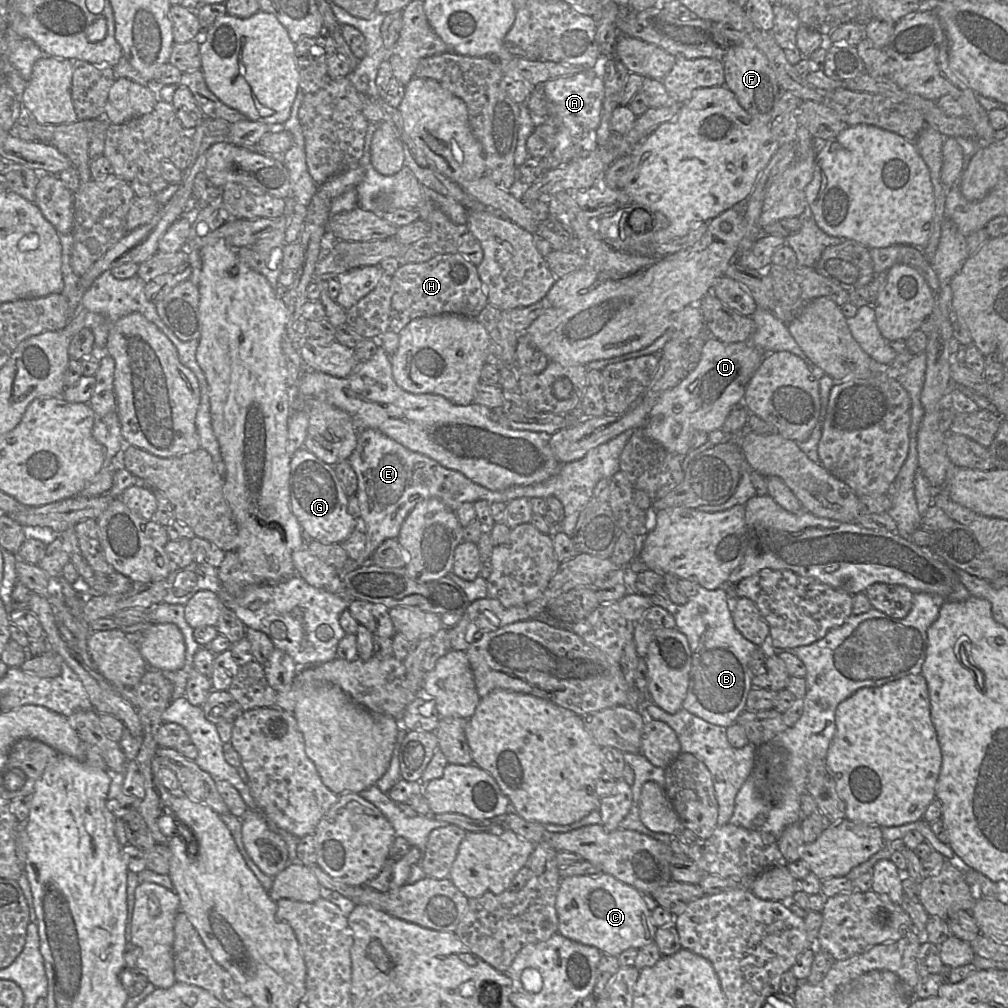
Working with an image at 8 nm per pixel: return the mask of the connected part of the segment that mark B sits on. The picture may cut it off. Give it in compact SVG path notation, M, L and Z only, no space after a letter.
M700 586L697 594L684 605L677 605L655 594L650 599L653 605L665 609L674 617L676 629L686 636L690 646L691 670L682 709L726 728L736 723L738 716L746 710L747 697L753 688L749 661L758 646L736 629L725 589L707 590Z

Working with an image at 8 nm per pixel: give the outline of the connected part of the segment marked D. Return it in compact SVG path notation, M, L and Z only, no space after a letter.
M715 337L709 338L702 348L698 364L675 387L666 391L653 406L641 428L643 434L671 454L684 457L690 452L689 440L693 432L702 431L708 434L721 430L732 406L744 402L746 385L764 356L749 342L723 343Z

